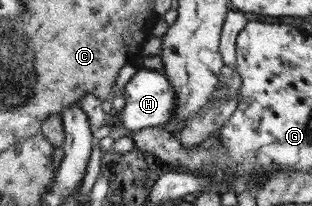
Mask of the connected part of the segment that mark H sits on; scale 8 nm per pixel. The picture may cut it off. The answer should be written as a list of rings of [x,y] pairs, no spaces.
[[[136,67],[135,73],[123,86],[123,89],[124,108],[121,112],[121,121],[129,130],[128,136],[146,127],[162,125],[172,118],[173,110],[177,105],[177,98],[175,92],[171,89],[170,81],[162,70]]]

